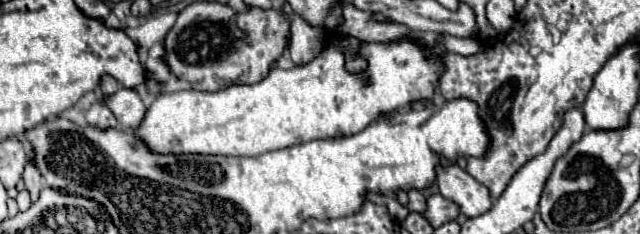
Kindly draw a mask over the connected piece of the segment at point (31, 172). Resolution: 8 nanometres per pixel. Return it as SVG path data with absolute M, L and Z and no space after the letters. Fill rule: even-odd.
M28 151L28 163L26 163L26 169L24 169L24 187L30 193L32 203L36 203L44 183L42 183L42 175L38 175L38 169L30 163L30 151Z

